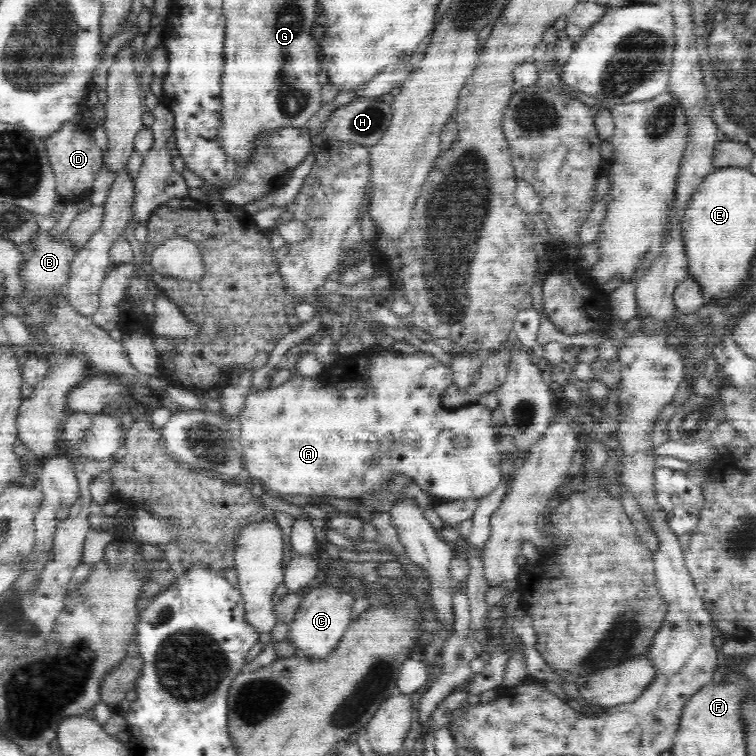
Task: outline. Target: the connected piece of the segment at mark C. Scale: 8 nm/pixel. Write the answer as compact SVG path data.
M321 584L314 589L306 589L303 592L299 610L294 619L289 623L290 631L288 643L296 649L297 656L304 658L328 658L337 650L337 645L342 641L350 621L350 609L356 600L356 594L350 591L338 591L336 587Z

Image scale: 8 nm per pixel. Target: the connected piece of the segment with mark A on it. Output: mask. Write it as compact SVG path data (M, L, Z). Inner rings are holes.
M379 346L373 349L364 349L363 351L352 355L350 362L344 362L342 366L333 366L330 370L325 370L320 375L314 377L294 376L285 383L270 389L265 385L260 387L256 393L250 393L244 401L244 406L240 410L236 421L241 424L240 433L236 435L236 441L246 463L245 469L249 475L261 480L262 484L268 486L269 490L278 495L294 496L321 496L326 500L340 498L362 498L368 492L375 491L383 487L395 474L406 474L418 484L418 487L424 492L432 494L434 499L439 502L466 500L470 498L482 499L501 484L502 471L501 456L497 448L497 442L494 435L494 423L492 422L492 411L472 402L458 408L446 408L440 401L441 392L444 392L448 386L453 384L451 381L452 369L448 359L438 352L417 352L413 354L384 350ZM456 436L466 436L469 440L466 448L466 456L452 456L452 438Z

